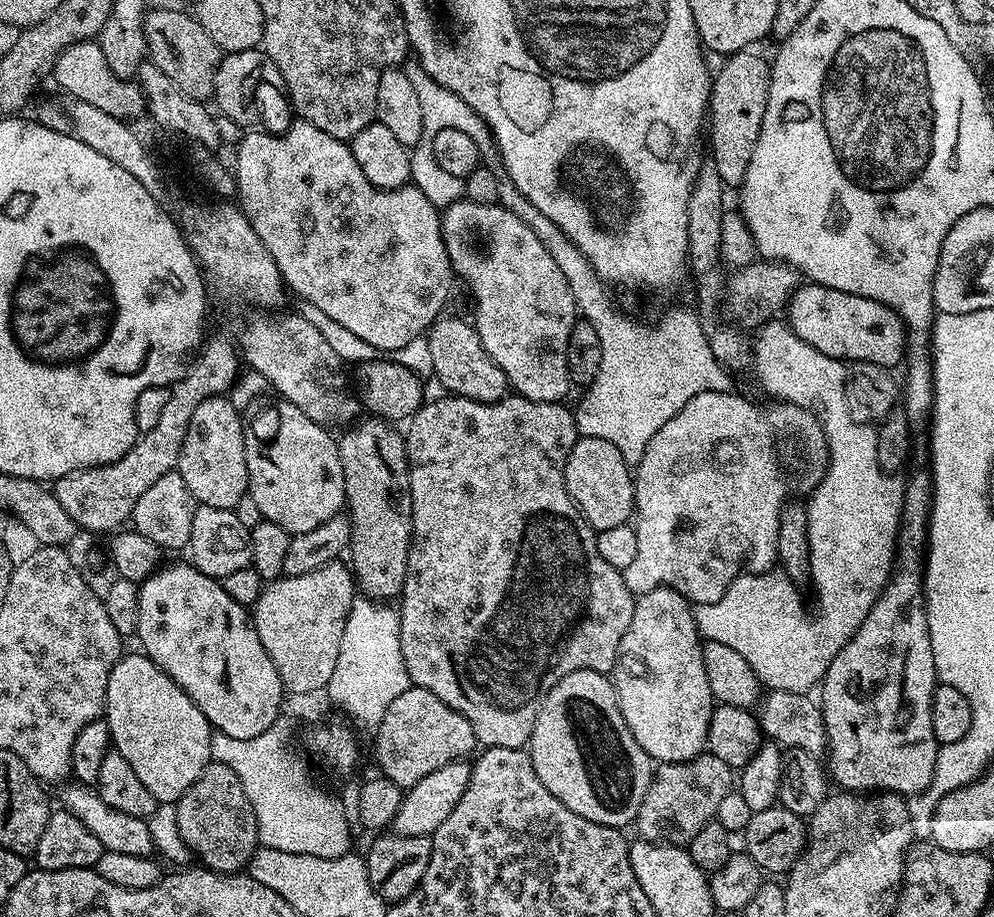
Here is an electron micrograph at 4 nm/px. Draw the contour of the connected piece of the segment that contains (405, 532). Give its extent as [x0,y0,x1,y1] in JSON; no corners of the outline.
[339,415,412,602]

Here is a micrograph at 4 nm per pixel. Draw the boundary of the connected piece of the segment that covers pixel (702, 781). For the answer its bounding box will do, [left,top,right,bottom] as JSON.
[634,754,734,846]

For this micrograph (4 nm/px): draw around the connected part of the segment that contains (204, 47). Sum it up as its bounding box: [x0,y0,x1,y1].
[144,8,220,101]

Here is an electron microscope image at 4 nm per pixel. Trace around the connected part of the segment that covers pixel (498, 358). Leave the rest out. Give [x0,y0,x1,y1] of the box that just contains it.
[440,198,578,404]

